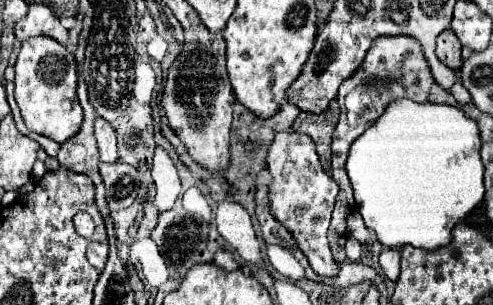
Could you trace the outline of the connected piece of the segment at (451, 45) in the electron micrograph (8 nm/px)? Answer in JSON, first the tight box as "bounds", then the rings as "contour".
{"bounds":[435,30,461,70],"contour":[[[445,30],[439,34],[437,38],[437,46],[435,46],[435,54],[437,58],[449,66],[451,70],[459,70],[461,68],[461,44],[457,40],[457,36],[453,34],[453,30]]]}

